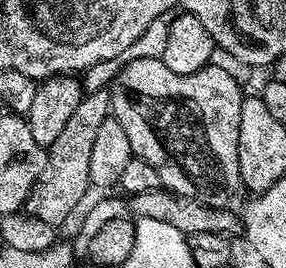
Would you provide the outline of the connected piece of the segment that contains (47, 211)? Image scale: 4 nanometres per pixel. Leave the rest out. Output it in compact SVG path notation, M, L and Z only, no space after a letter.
M109 90L87 94L76 106L72 117L68 118L60 137L56 138L47 150L46 171L38 180L32 196L32 213L40 217L40 221L60 225L86 194L90 186L88 168L92 161L92 144L96 141L97 130L110 114Z

